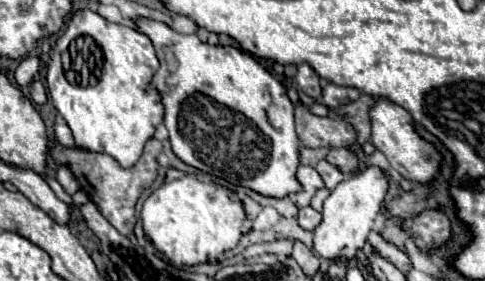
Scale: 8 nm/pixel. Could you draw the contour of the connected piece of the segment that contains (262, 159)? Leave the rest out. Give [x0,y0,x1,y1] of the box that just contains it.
[137,20,301,198]

